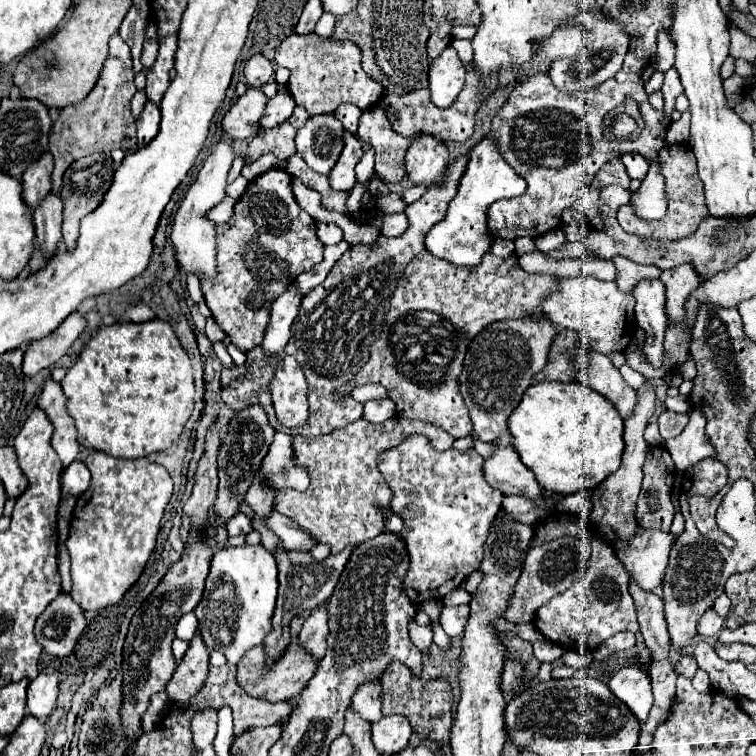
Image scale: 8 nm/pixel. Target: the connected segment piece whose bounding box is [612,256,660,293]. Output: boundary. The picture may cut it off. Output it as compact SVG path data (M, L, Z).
M617 256L612 259L617 268L616 284L621 291L632 293L640 280L660 278L660 268L654 265L640 265L628 258Z

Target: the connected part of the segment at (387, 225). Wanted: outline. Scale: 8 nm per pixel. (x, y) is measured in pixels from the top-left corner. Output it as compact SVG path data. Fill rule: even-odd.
M384 214L380 232L384 236L402 236L406 228L408 228L408 220L404 214Z

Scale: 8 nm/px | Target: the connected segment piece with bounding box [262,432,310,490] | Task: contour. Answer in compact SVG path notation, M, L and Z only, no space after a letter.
M276 432L274 442L270 444L270 450L262 462L266 482L274 488L290 486L296 490L306 490L310 478L306 470L302 470L302 466L296 466L292 462L290 454L290 436L284 432Z

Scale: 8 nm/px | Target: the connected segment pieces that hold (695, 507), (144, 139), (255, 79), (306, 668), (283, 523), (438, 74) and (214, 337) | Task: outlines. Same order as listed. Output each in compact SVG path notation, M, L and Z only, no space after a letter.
M726 490L712 496L712 498L690 498L690 514L698 526L698 530L702 532L704 538L708 540L716 540L716 542L722 542L726 544L728 548L734 546L736 542L732 538L728 538L726 532L722 532L716 522L714 522L714 514L716 514L716 508L720 506L722 498L724 498Z
M146 102L140 118L136 120L136 128L138 128L138 146L142 148L150 140L154 140L160 130L160 108L154 106L152 102Z
M254 54L246 66L244 66L244 76L246 76L246 82L254 88L260 88L264 86L268 80L272 80L272 64L268 62L268 58L264 58L262 54Z
M294 618L290 622L290 644L288 648L282 652L282 656L278 656L274 662L266 662L266 652L264 652L264 644L248 650L242 660L238 662L238 684L246 690L246 694L254 696L254 698L262 698L266 702L284 702L284 700L294 700L304 686L308 684L308 680L314 676L316 672L316 662L310 654L306 654L300 646L298 646L298 632L302 628L304 618Z
M276 510L270 512L270 516L264 520L266 528L272 530L282 544L286 546L286 550L296 550L296 552L306 552L310 548L314 548L314 540L310 538L310 534L306 534L306 530L298 528L296 522L290 522L290 518L286 518L284 514L278 514Z
M448 46L432 64L428 72L430 100L438 108L448 108L464 88L464 64L458 60L456 50Z
M208 318L208 322L206 322L206 336L208 336L208 340L214 344L214 342L218 342L218 340L224 340L224 332L220 330L220 326L214 322L214 318Z

